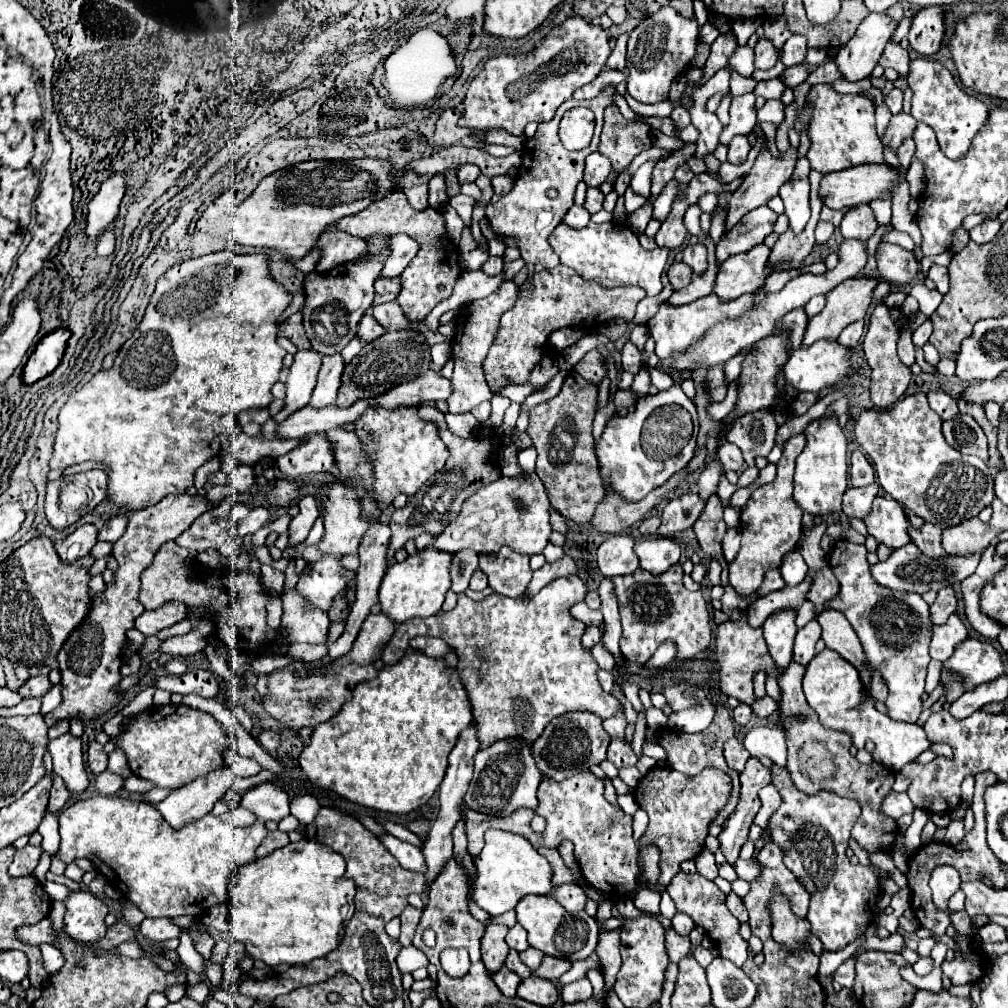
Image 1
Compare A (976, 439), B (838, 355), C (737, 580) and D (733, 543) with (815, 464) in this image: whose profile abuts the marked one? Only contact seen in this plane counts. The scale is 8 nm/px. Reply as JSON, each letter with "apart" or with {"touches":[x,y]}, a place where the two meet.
{"A":"apart","B":"apart","C":{"touches":[793,475]},"D":"apart"}

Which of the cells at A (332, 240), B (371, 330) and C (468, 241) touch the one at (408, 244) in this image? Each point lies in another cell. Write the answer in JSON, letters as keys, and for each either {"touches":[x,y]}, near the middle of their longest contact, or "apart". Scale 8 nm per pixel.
{"A":"apart","B":"apart","C":"apart"}

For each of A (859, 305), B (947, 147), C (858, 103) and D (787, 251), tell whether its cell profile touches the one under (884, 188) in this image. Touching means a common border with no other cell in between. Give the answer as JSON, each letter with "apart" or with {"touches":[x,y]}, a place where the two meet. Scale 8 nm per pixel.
{"A":"apart","B":"apart","C":{"touches":[852,166]},"D":{"touches":[817,192]}}

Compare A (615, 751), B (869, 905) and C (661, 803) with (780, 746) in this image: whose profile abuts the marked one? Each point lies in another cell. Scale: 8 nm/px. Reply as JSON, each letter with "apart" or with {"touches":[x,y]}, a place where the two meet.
{"A":"apart","B":{"touches":[779,765]},"C":"apart"}

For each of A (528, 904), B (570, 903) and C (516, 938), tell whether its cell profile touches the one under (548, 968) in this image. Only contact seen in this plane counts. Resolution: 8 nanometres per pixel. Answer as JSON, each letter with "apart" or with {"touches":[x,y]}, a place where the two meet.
{"A":{"touches":[558,957]},"B":"apart","C":"apart"}

